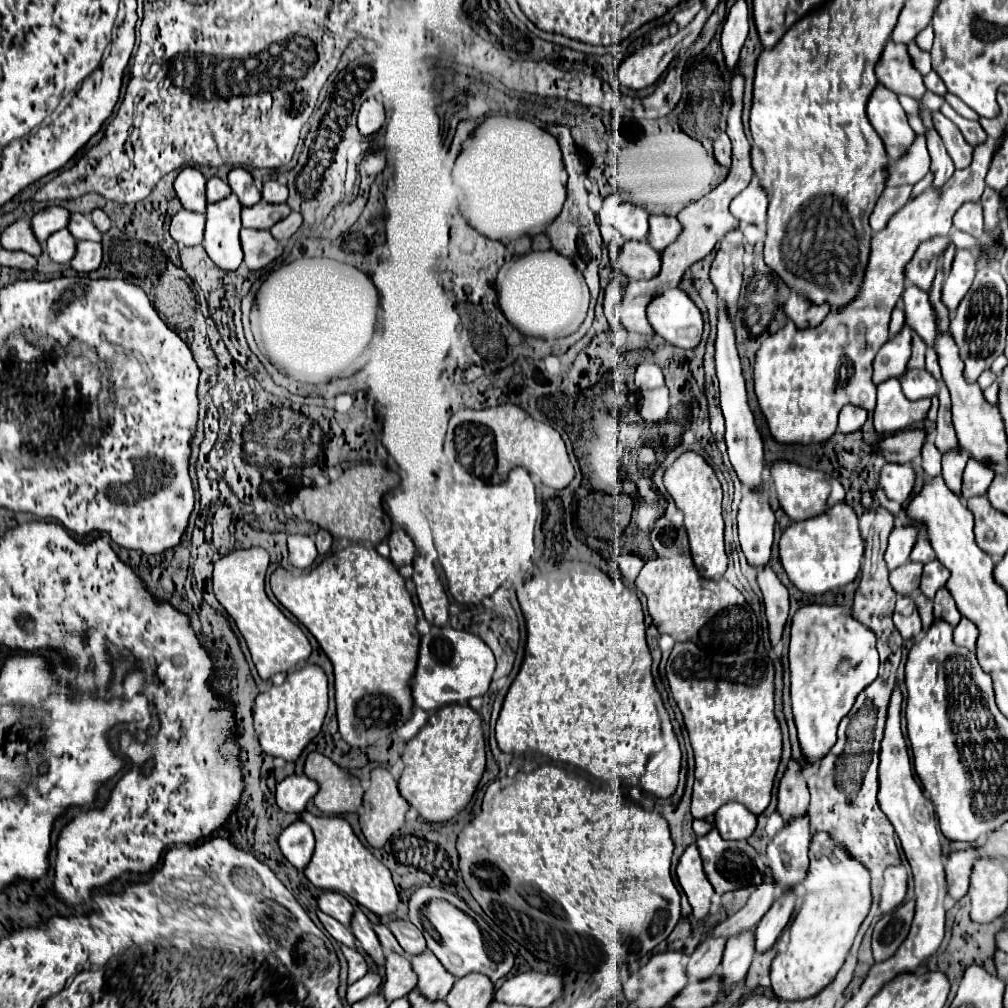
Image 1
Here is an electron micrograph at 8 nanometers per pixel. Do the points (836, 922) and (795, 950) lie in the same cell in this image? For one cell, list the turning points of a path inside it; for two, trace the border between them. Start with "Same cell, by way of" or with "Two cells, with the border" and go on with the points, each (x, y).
Same cell, by way of (817, 944)

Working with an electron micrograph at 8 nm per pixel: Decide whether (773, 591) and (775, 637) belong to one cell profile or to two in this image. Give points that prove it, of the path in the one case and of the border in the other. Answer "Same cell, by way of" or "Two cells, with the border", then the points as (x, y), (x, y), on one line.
Same cell, by way of (773, 614)

